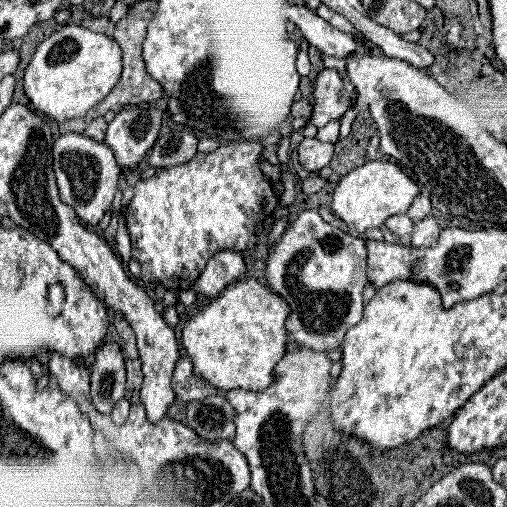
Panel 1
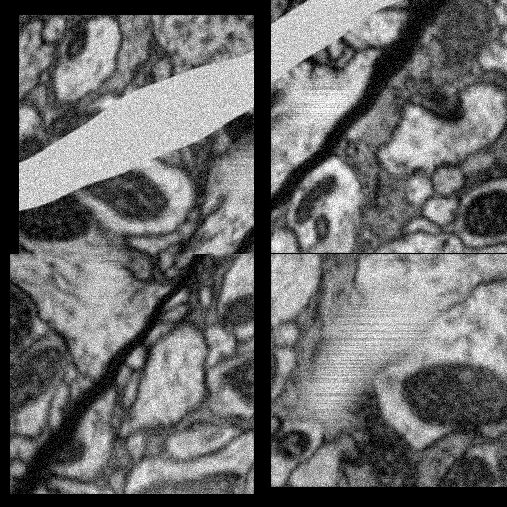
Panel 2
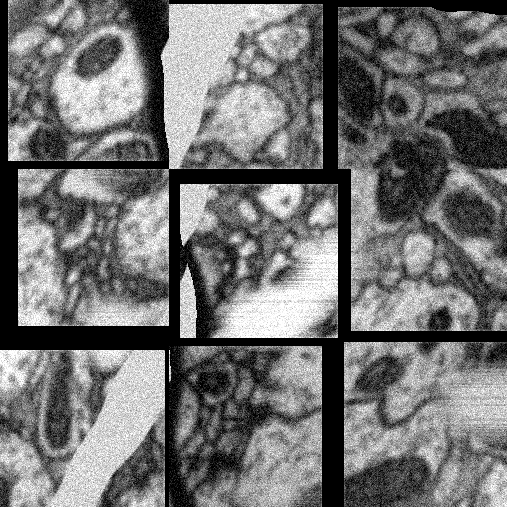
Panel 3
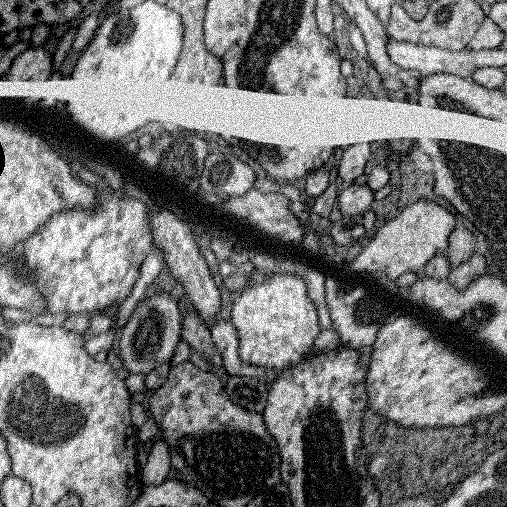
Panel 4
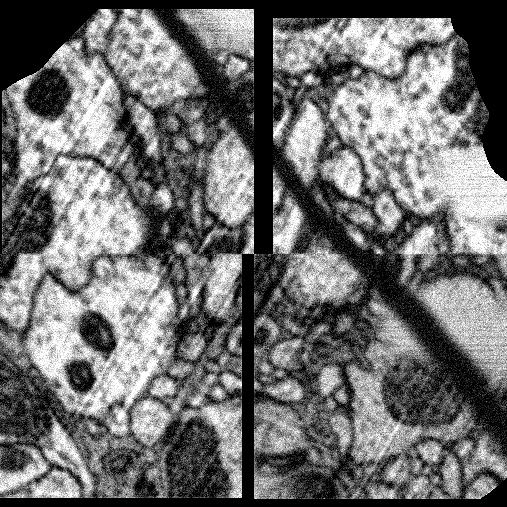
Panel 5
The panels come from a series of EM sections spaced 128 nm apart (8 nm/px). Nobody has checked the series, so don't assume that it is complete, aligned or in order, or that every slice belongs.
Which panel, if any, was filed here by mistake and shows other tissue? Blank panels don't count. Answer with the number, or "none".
none

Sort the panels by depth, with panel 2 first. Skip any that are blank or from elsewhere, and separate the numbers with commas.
2, 1, 4, 3, 5

